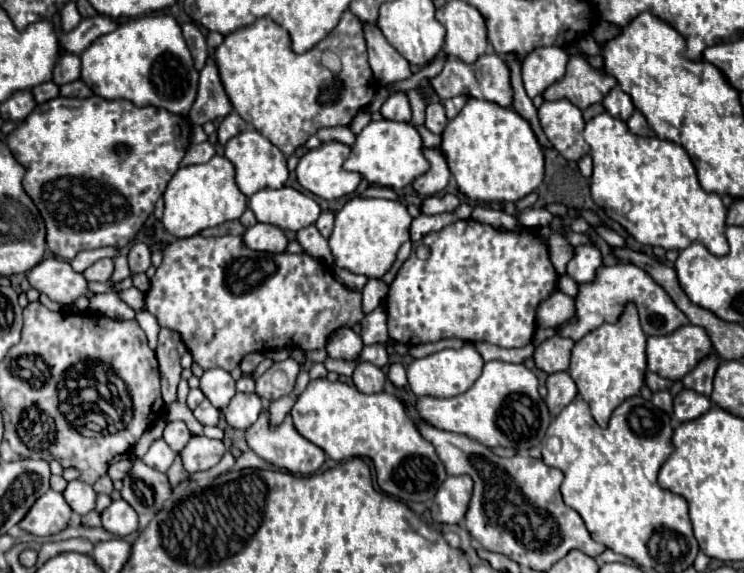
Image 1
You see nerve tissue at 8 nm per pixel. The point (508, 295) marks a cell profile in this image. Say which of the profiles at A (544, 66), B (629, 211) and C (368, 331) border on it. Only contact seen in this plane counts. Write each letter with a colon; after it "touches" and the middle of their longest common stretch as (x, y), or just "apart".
A: apart
B: apart
C: touches (386, 320)

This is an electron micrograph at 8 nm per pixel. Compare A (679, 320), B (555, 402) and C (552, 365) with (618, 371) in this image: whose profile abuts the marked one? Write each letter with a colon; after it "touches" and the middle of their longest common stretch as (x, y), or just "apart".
A: touches (620, 317)
B: touches (574, 382)
C: touches (571, 356)

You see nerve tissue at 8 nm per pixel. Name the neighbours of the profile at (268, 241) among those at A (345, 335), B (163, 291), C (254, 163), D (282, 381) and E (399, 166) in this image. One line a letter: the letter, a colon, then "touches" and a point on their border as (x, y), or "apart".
A: apart
B: touches (259, 250)
C: apart
D: apart
E: apart

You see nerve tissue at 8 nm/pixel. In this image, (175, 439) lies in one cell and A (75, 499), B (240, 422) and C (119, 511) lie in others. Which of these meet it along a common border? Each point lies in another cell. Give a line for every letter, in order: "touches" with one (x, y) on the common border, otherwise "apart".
A: apart
B: apart
C: apart

